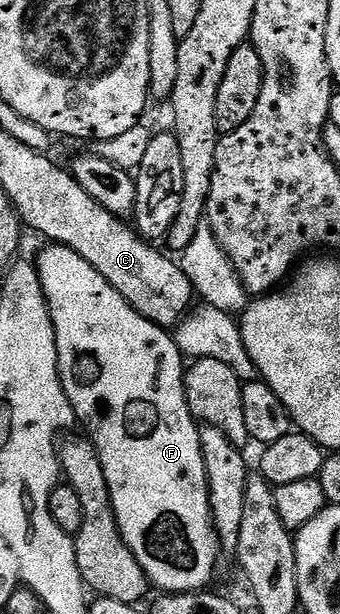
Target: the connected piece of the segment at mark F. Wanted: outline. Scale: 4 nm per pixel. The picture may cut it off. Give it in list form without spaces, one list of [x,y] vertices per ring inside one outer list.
[[[54,242],[48,243],[46,247],[47,249],[40,254],[39,260],[37,259],[37,267],[39,281],[45,290],[49,314],[53,318],[55,345],[59,359],[59,377],[63,383],[65,394],[75,411],[76,421],[81,428],[83,424],[82,431],[87,439],[93,442],[93,446],[101,458],[101,466],[105,470],[105,482],[109,486],[109,494],[121,538],[125,542],[125,546],[129,546],[129,550],[133,550],[133,558],[137,558],[137,562],[141,562],[141,570],[145,570],[148,581],[154,587],[156,584],[160,593],[204,591],[210,585],[207,583],[215,576],[215,567],[219,564],[221,549],[209,502],[205,458],[201,454],[201,438],[199,437],[200,425],[189,410],[189,402],[185,394],[185,382],[183,381],[185,357],[175,345],[175,337],[168,329],[157,326],[153,322],[149,322],[149,318],[137,314],[137,310],[133,310],[133,306],[129,306],[129,302],[125,302],[125,298],[121,298],[121,294],[117,294],[117,290],[113,290],[113,286],[109,286],[109,282],[105,282],[105,278],[101,278],[101,274],[97,274],[97,270],[93,270],[93,266],[89,266],[89,262],[85,262],[85,258],[81,258],[81,254],[77,254],[71,248],[66,248],[63,244]]]

